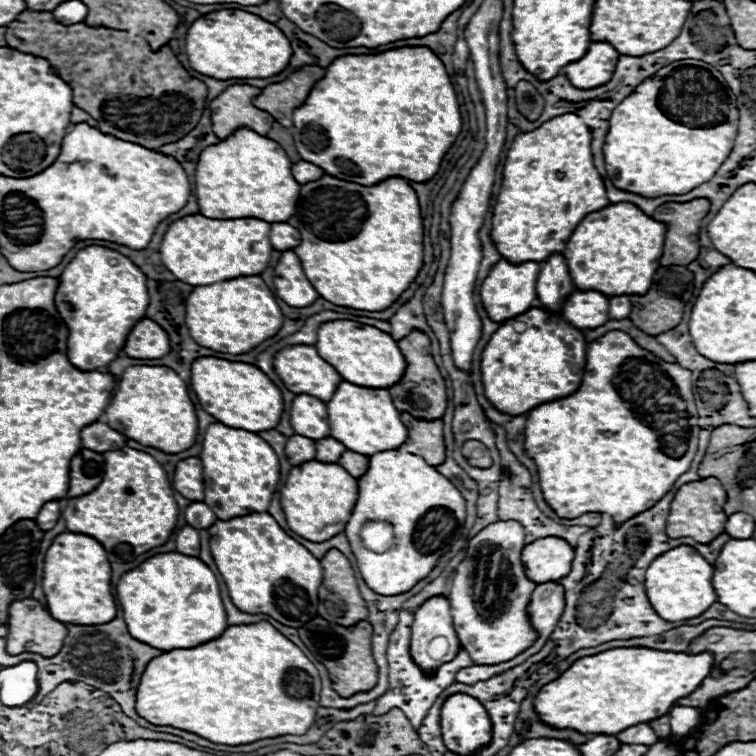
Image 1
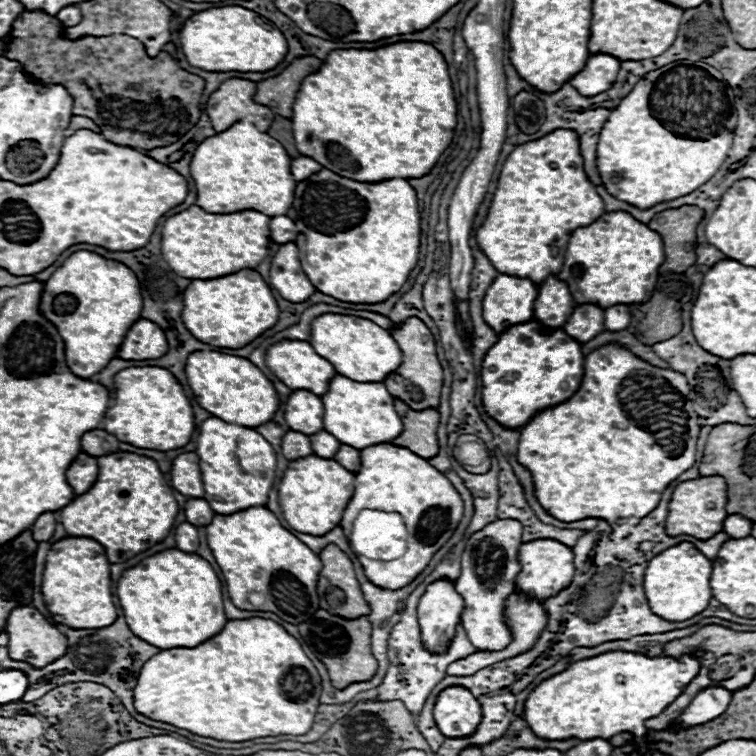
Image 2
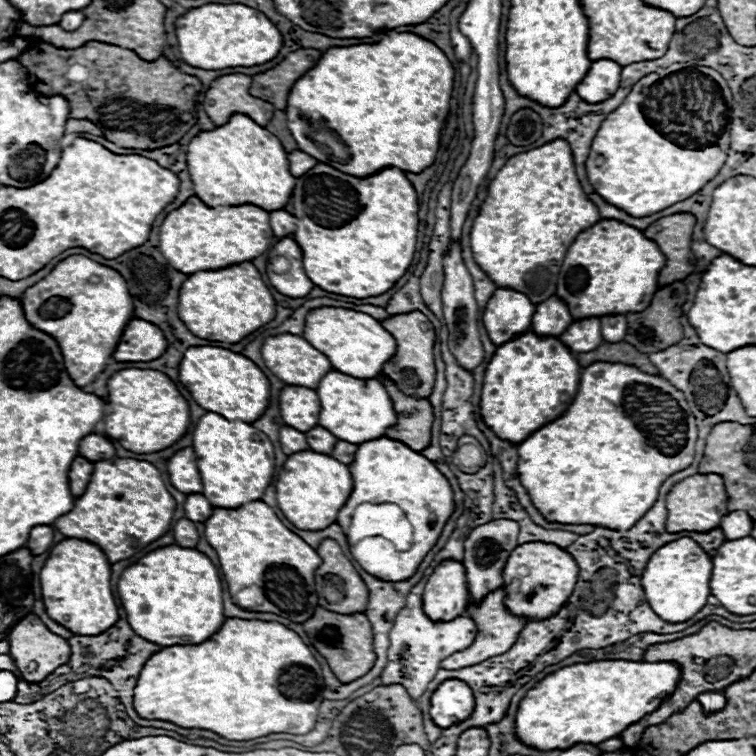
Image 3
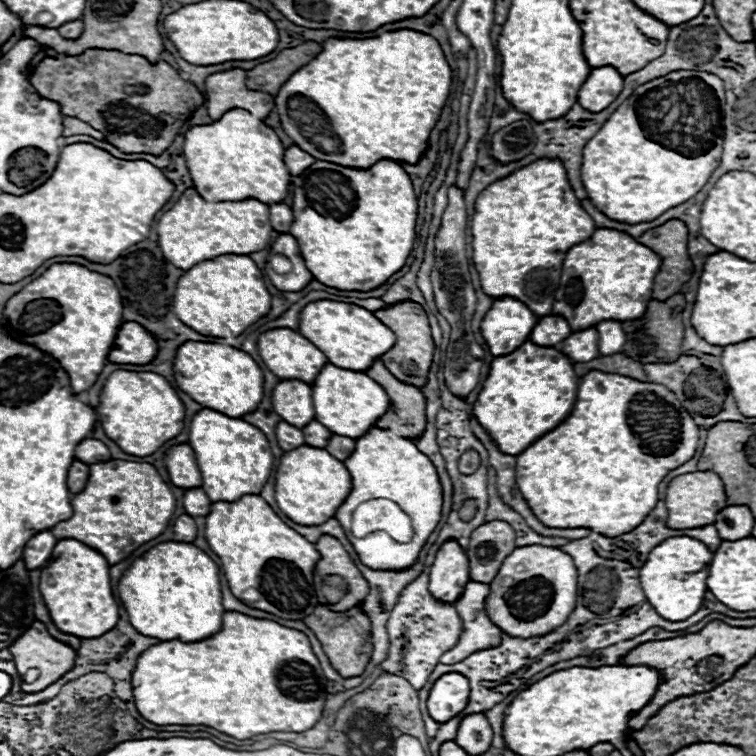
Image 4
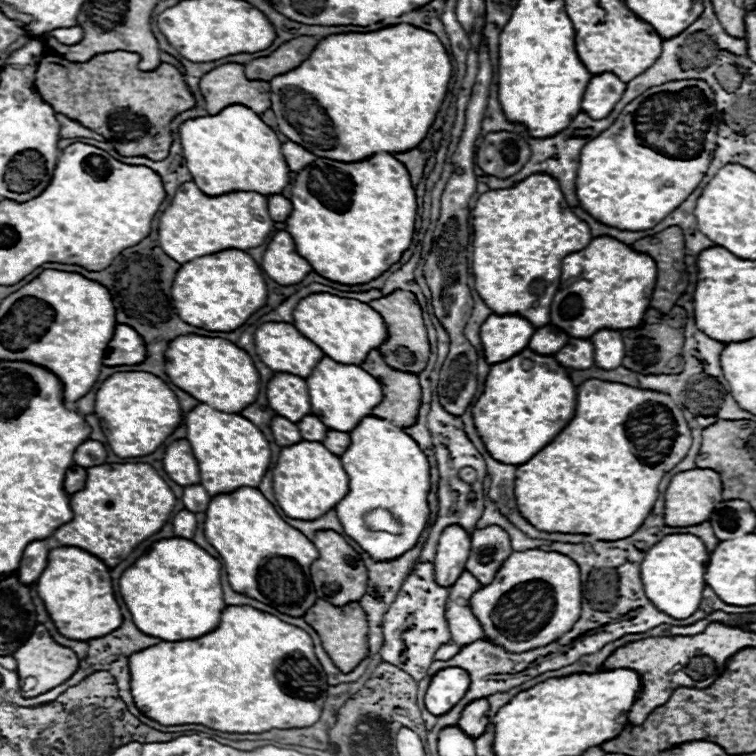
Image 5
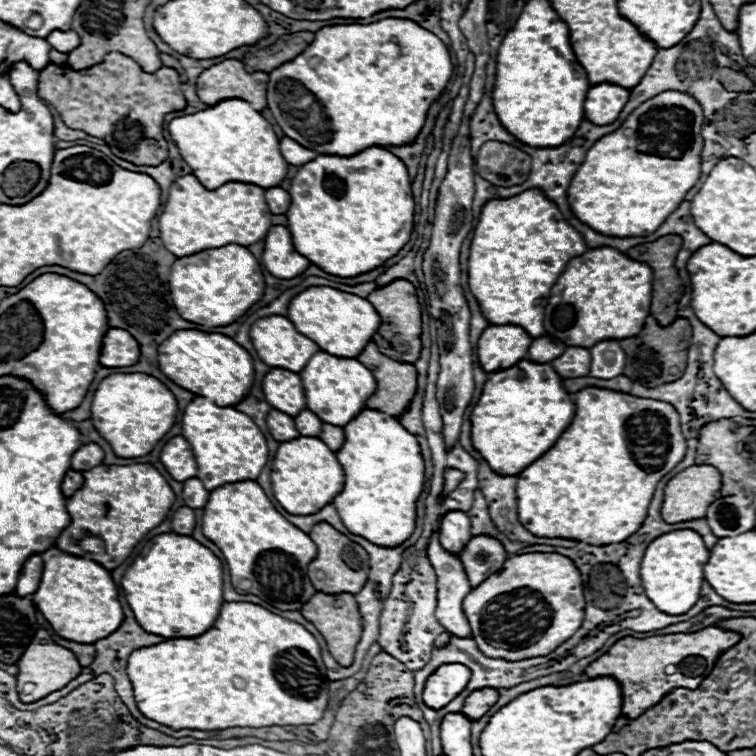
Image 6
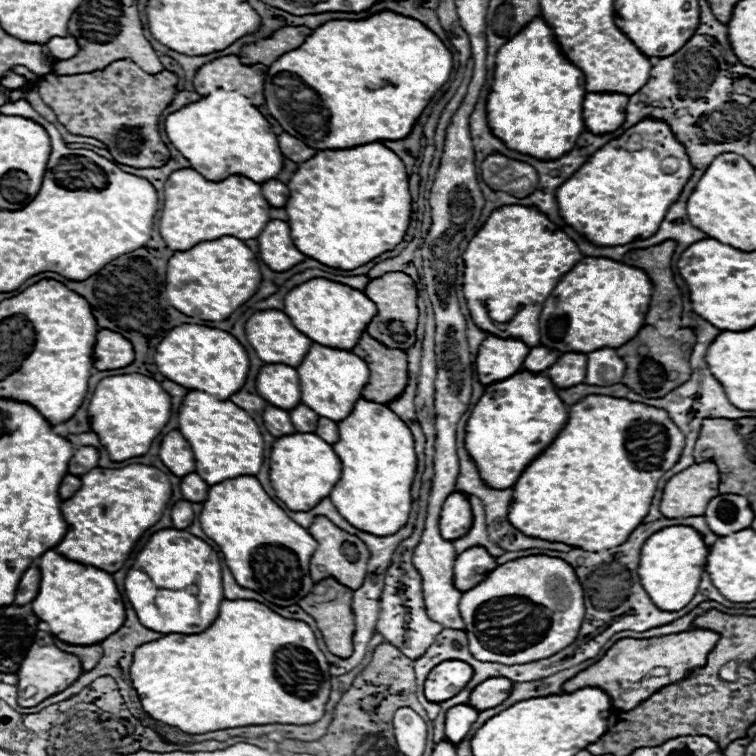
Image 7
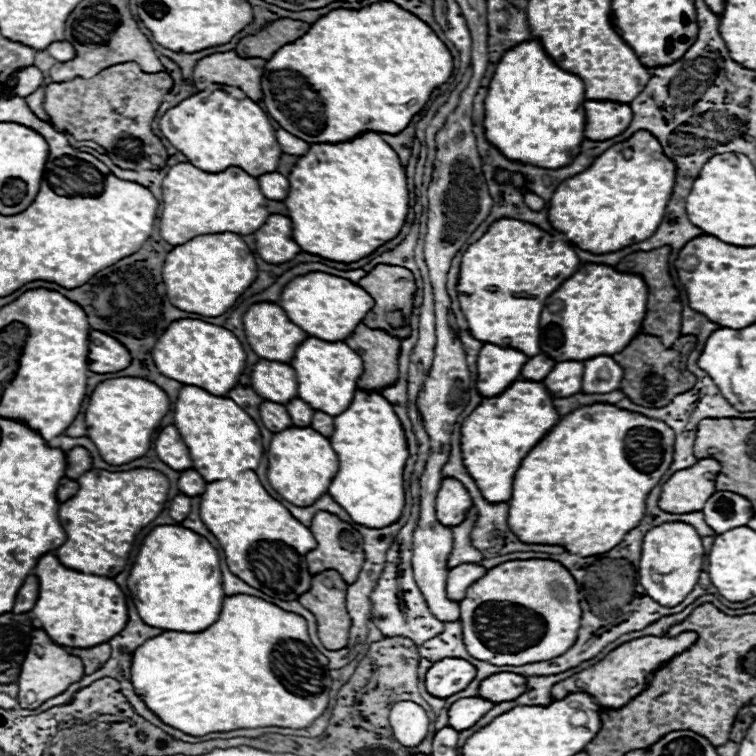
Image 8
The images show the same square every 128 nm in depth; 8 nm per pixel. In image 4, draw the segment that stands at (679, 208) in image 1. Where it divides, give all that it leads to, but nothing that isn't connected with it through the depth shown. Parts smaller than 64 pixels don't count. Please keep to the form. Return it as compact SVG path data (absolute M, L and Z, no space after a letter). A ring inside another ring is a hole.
M668 220L658 228L646 230L638 242L652 248L664 260L654 280L652 298L666 300L674 292L680 292L694 270L688 256L688 226L680 220Z

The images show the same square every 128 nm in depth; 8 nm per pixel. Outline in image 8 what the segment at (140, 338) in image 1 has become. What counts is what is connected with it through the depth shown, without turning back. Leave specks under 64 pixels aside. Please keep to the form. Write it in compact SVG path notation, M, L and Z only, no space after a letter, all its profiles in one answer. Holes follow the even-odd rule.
M90 332L90 354L88 368L96 374L118 372L130 366L130 352L112 336L104 336L104 332Z

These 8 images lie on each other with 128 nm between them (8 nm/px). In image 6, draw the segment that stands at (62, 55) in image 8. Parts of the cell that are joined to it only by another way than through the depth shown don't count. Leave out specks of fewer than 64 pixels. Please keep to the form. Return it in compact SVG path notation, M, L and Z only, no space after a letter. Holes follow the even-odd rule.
M56 30L46 40L58 52L70 52L70 50L74 50L74 48L80 46L80 36L76 36L76 32L72 32L72 30L68 30L68 32Z

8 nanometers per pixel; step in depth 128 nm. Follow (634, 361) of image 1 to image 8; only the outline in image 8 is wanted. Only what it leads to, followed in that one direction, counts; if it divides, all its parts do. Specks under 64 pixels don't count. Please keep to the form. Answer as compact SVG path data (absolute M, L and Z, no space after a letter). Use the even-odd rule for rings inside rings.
M592 404L592 406L580 406L576 410L572 410L568 416L564 416L554 428L552 432L548 432L524 458L524 462L520 464L516 478L514 478L514 488L512 488L512 498L510 498L510 508L508 508L508 524L512 528L512 532L516 532L516 536L520 536L520 540L528 542L528 544L558 544L564 546L568 552L578 554L578 556L596 556L596 554L604 554L608 550L612 550L616 544L620 544L620 540L624 540L624 536L636 528L636 524L640 524L640 520L644 518L646 512L646 498L648 492L660 482L662 474L670 468L672 458L674 458L674 442L676 442L676 434L672 432L672 428L668 428L668 424L664 424L662 420L652 420L644 414L638 412L628 412L624 408L618 408L614 404Z

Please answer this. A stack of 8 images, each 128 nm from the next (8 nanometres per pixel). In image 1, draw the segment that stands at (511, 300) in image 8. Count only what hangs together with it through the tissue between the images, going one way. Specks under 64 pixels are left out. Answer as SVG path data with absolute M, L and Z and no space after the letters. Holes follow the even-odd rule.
M572 112L554 116L554 120L544 122L540 128L532 132L520 132L514 138L504 162L502 188L492 210L492 238L498 244L502 258L510 262L544 262L548 254L564 250L570 234L586 214L608 204L610 200L606 196L606 186L592 158L592 130Z

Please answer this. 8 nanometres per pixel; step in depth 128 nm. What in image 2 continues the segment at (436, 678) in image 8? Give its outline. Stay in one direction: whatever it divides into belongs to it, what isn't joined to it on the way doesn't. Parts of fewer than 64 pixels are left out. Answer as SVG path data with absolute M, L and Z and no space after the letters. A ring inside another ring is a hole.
M452 686L440 692L434 720L444 736L470 736L480 726L482 708L466 688Z

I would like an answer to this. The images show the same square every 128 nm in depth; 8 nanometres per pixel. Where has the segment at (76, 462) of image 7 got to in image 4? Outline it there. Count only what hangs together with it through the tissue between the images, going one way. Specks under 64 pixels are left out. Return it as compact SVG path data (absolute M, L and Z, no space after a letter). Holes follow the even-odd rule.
M88 438L88 440L82 440L82 442L76 446L76 458L78 458L80 462L86 462L86 464L106 462L106 460L110 460L110 450L108 450L108 446L102 444L100 440Z

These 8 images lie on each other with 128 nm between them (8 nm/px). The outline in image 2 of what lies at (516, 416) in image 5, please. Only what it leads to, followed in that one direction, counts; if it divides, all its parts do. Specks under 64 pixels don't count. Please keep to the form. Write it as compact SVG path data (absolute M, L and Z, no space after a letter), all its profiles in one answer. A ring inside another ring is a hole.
M536 320L514 324L498 336L498 342L484 354L482 360L482 404L488 416L508 428L522 428L536 412L556 406L568 400L582 382L584 376L584 354L582 346L574 342L564 328L544 328Z

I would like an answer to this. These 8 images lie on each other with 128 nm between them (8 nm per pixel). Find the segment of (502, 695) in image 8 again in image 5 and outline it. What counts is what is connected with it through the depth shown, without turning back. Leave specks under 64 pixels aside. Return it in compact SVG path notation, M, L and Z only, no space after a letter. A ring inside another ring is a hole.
M482 698L482 700L474 700L472 704L468 704L460 716L460 722L458 726L464 728L464 732L468 732L468 736L472 738L478 738L486 732L486 726L490 724L490 718L488 718L488 700Z

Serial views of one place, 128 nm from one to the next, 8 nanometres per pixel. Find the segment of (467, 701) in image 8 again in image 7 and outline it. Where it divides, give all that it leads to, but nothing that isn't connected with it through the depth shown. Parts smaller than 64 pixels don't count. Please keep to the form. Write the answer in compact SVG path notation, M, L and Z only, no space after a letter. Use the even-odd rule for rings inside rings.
M458 704L450 708L446 712L446 722L444 722L446 740L452 744L460 744L466 738L472 724L476 722L476 718L478 718L478 712L468 704Z

